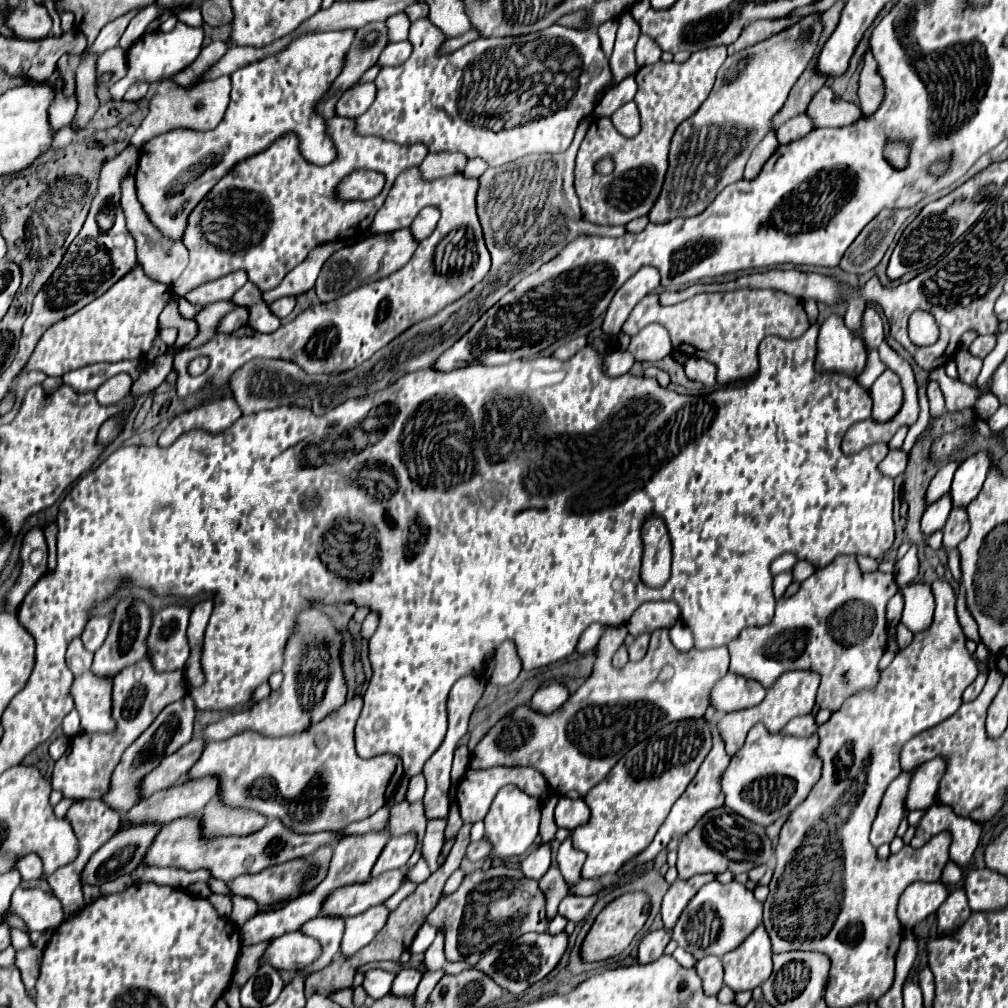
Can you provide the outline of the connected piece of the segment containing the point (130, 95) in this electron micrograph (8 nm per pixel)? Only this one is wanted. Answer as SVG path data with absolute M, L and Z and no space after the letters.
M136 84L136 88L130 88L126 92L124 100L128 100L128 102L140 102L146 96L146 92L148 92L148 84Z

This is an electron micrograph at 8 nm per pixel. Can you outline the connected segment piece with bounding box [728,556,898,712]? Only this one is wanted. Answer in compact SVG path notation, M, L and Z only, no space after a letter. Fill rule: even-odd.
M836 556L832 564L818 568L808 580L802 582L800 590L790 598L776 602L776 614L770 624L742 630L730 644L730 670L734 674L752 678L764 688L770 688L778 676L788 670L814 670L822 676L816 704L836 712L840 704L856 690L874 688L880 676L878 662L886 650L886 604L898 592L894 574L884 572L862 572L856 556Z

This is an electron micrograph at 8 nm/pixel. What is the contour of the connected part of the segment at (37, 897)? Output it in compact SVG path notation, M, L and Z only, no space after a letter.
M16 888L8 912L16 912L28 924L30 932L54 930L64 922L60 900L40 888Z

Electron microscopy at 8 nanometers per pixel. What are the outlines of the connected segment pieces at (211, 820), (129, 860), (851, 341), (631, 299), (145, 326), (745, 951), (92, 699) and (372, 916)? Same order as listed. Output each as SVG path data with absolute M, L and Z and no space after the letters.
M220 796L208 802L202 812L202 826L206 836L244 836L260 830L268 818L248 808L234 808L222 802Z
M142 822L142 824L130 824L120 828L98 852L92 854L92 858L88 860L84 872L82 872L82 884L92 884L92 886L100 886L108 880L114 880L118 876L130 874L134 872L140 864L144 864L144 858L148 854L150 844L154 842L156 834L160 832L162 824L152 824L152 822Z
M830 316L818 336L818 372L846 372L856 376L866 364L866 346L846 328L842 316Z
M652 266L640 268L630 280L626 280L626 284L622 284L622 288L612 298L608 312L604 316L602 332L608 336L616 336L622 324L626 322L626 318L630 316L632 308L638 304L638 300L642 300L646 294L650 294L658 286L660 286L660 274L656 272L656 268Z
M140 266L134 268L128 276L124 276L124 280L118 280L104 296L96 298L76 314L52 324L40 338L36 352L28 362L28 370L40 370L48 376L64 376L70 370L94 362L144 358L152 348L158 330L158 316L162 308L170 302L170 298L170 286L156 284L156 280L148 280L148 276L140 272Z
M764 926L756 928L736 952L728 952L724 962L724 984L734 992L754 990L772 974L772 946Z
M86 670L76 676L70 694L80 714L82 732L110 732L112 730L112 686L110 678L94 676Z
M380 904L380 906L368 908L366 912L362 912L358 916L348 918L344 922L344 936L342 936L342 944L340 944L340 954L344 958L350 958L360 948L370 944L370 940L374 940L374 936L386 924L388 912L390 910Z

